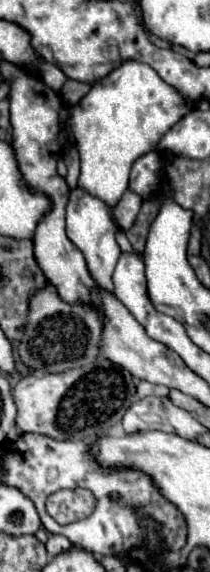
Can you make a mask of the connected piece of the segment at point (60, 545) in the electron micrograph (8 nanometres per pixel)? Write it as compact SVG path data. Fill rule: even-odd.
M49 534L47 542L45 542L45 548L47 548L49 556L57 556L57 554L69 550L69 546L71 546L71 542L65 536L59 536L59 534Z

